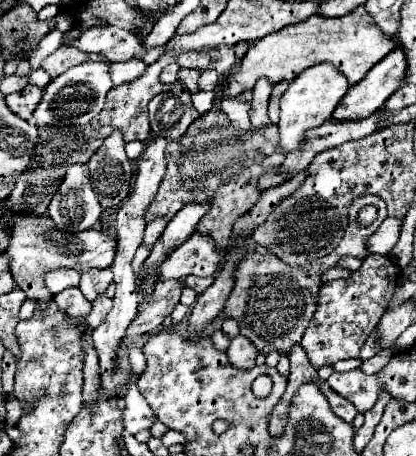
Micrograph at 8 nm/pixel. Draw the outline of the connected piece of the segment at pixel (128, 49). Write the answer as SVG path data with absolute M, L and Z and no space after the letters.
M109 24L85 28L79 32L77 38L63 38L63 44L71 44L83 52L97 52L111 62L125 62L131 56L139 56L147 64L151 64L159 58L159 54L163 54L163 46L145 50L141 46L141 40L137 40L133 32L125 32Z

